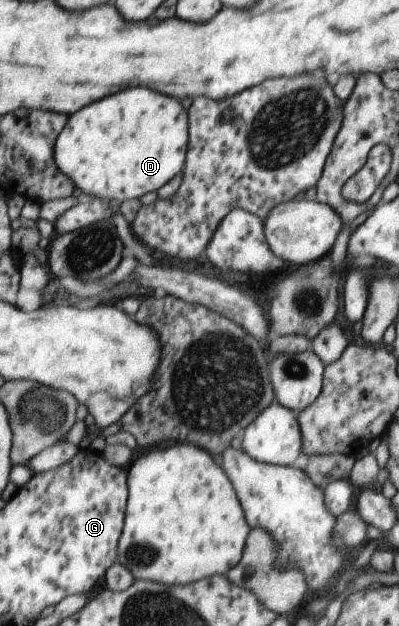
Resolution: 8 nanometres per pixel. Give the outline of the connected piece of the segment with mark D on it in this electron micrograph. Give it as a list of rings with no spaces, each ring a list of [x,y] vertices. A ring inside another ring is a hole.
[[[130,88],[112,94],[88,108],[70,116],[56,144],[56,163],[58,169],[66,174],[87,199],[101,199],[106,202],[120,203],[139,199],[148,192],[159,191],[171,183],[185,170],[191,141],[189,114],[180,100],[164,96],[150,88]]]

